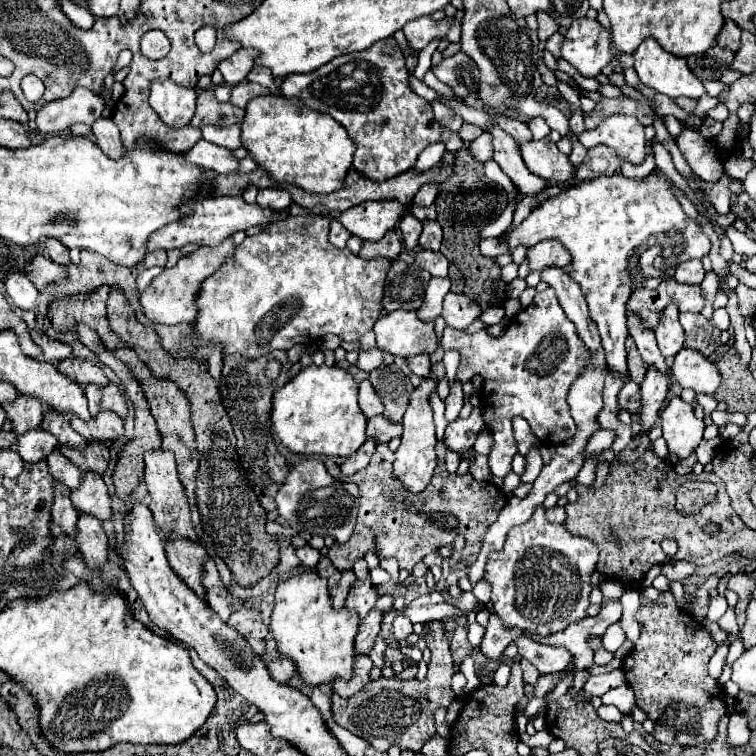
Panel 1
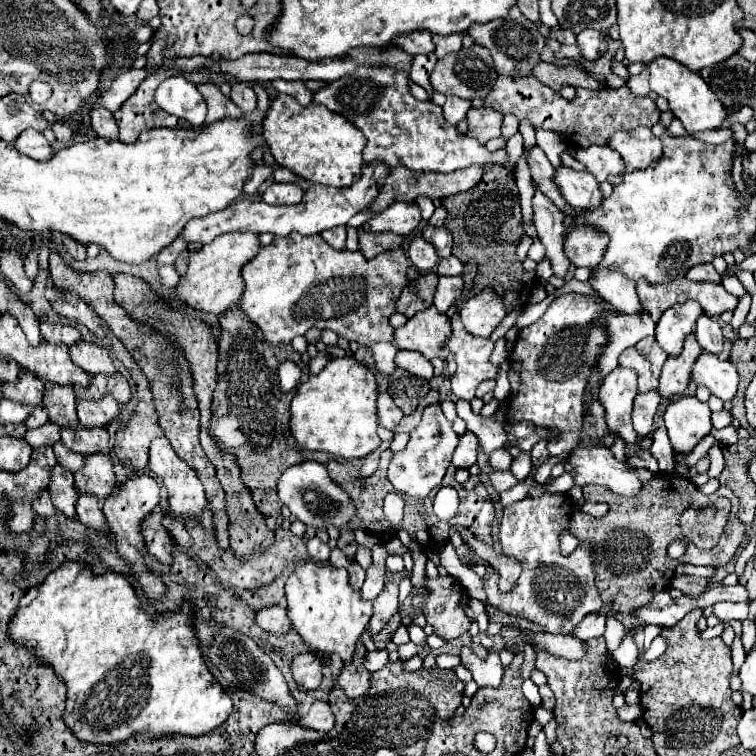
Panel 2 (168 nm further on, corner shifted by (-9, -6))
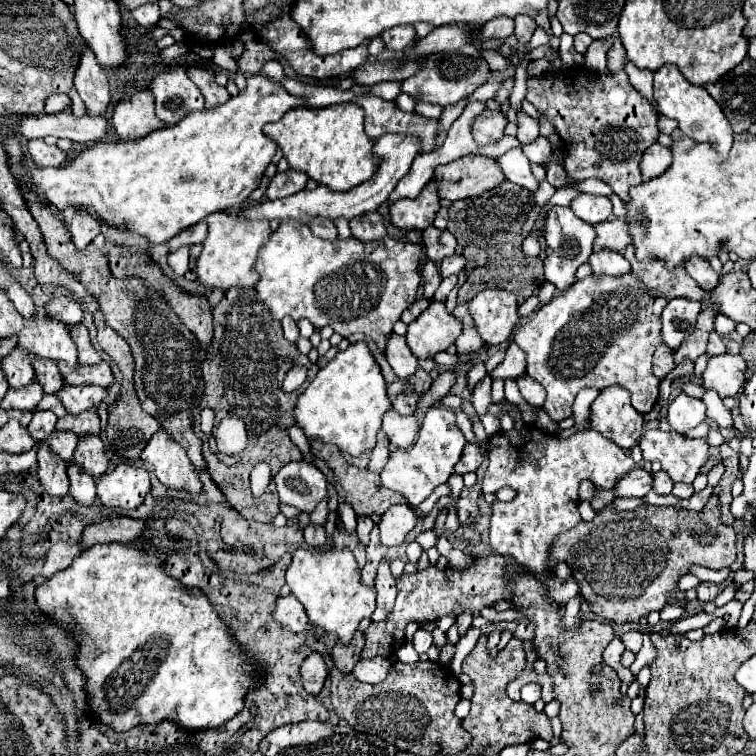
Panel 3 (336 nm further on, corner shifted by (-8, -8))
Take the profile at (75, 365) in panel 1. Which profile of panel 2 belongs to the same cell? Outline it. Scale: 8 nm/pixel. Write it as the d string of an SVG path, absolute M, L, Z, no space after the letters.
M77 343L69 349L71 359L75 361L75 365L79 365L85 373L89 373L91 377L95 375L115 375L115 367L111 361L111 355L107 349L95 345L95 343Z

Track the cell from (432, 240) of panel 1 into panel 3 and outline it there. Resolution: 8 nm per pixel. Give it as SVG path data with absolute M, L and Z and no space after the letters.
M436 227L424 229L424 249L426 257L434 263L440 263L444 257L452 255L456 249L456 239L450 231L440 231Z

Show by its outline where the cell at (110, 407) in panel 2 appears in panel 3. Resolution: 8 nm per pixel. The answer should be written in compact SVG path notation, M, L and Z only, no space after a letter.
M68 383L62 385L62 391L56 395L68 413L78 415L82 411L96 411L96 407L106 399L106 389L86 385L86 387L70 387Z

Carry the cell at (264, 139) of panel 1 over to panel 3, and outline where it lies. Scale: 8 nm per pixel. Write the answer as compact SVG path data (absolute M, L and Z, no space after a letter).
M342 103L324 109L298 107L284 113L280 121L266 123L264 133L278 143L284 151L288 165L296 171L304 171L310 179L328 185L334 191L348 191L368 181L380 157L374 155L374 141L364 133L364 111L356 103Z

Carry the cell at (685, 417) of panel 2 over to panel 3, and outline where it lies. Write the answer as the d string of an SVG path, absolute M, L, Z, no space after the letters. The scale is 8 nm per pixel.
M680 393L668 405L668 423L678 433L690 431L690 427L696 427L704 419L706 419L706 405L700 399L694 399L694 397Z

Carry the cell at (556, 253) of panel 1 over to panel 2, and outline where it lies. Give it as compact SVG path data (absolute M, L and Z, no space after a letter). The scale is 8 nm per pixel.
M591 227L571 229L565 237L565 255L571 259L575 267L597 267L605 249L607 239Z

